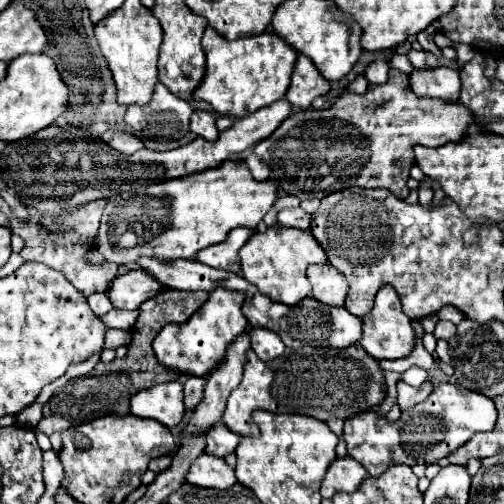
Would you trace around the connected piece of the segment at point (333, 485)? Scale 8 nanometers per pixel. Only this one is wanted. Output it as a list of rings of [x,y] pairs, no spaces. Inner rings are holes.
[[[346,456],[346,458],[330,464],[330,468],[324,476],[320,494],[322,494],[322,498],[332,498],[338,492],[354,492],[366,476],[368,474],[364,474],[364,468]]]

